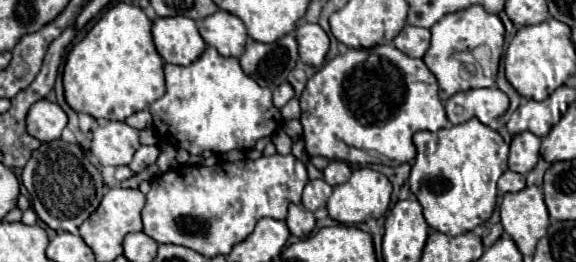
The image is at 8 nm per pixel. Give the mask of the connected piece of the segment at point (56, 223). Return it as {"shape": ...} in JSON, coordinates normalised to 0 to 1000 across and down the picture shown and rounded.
{"shape":[[[97,534],[87,550],[73,550],[63,588],[49,611],[38,649],[38,695],[52,733],[63,817],[73,847],[80,847],[94,878],[115,878],[135,893],[135,863],[167,802],[174,763],[174,695],[170,649],[146,611],[108,611],[108,603],[153,603],[153,588],[135,550],[118,550],[111,534]]]}

